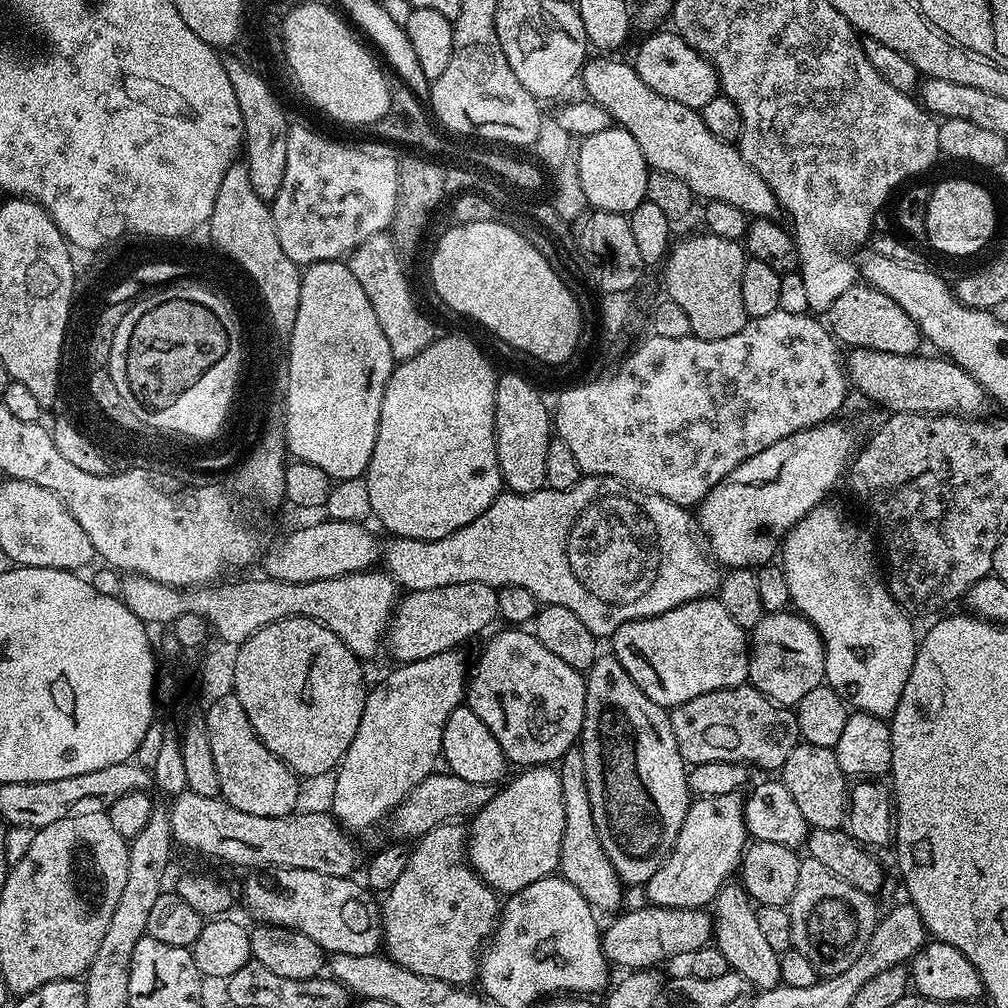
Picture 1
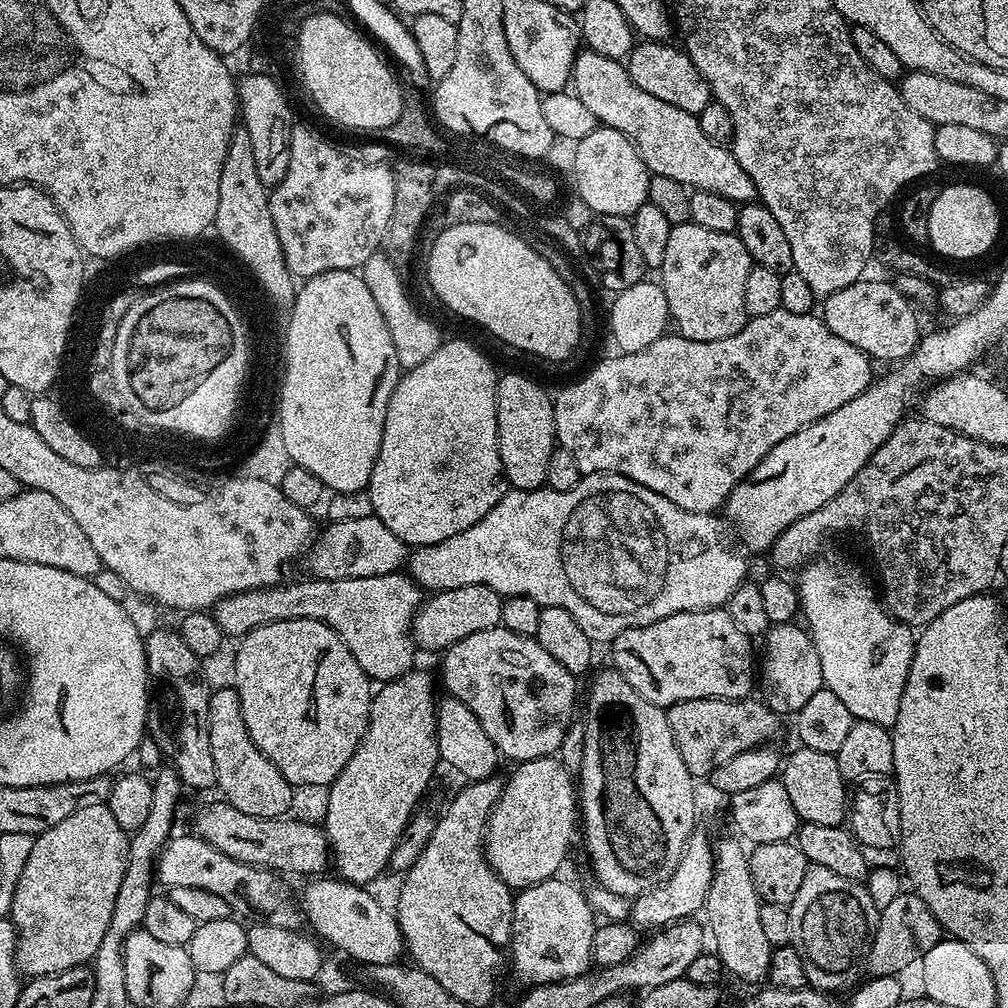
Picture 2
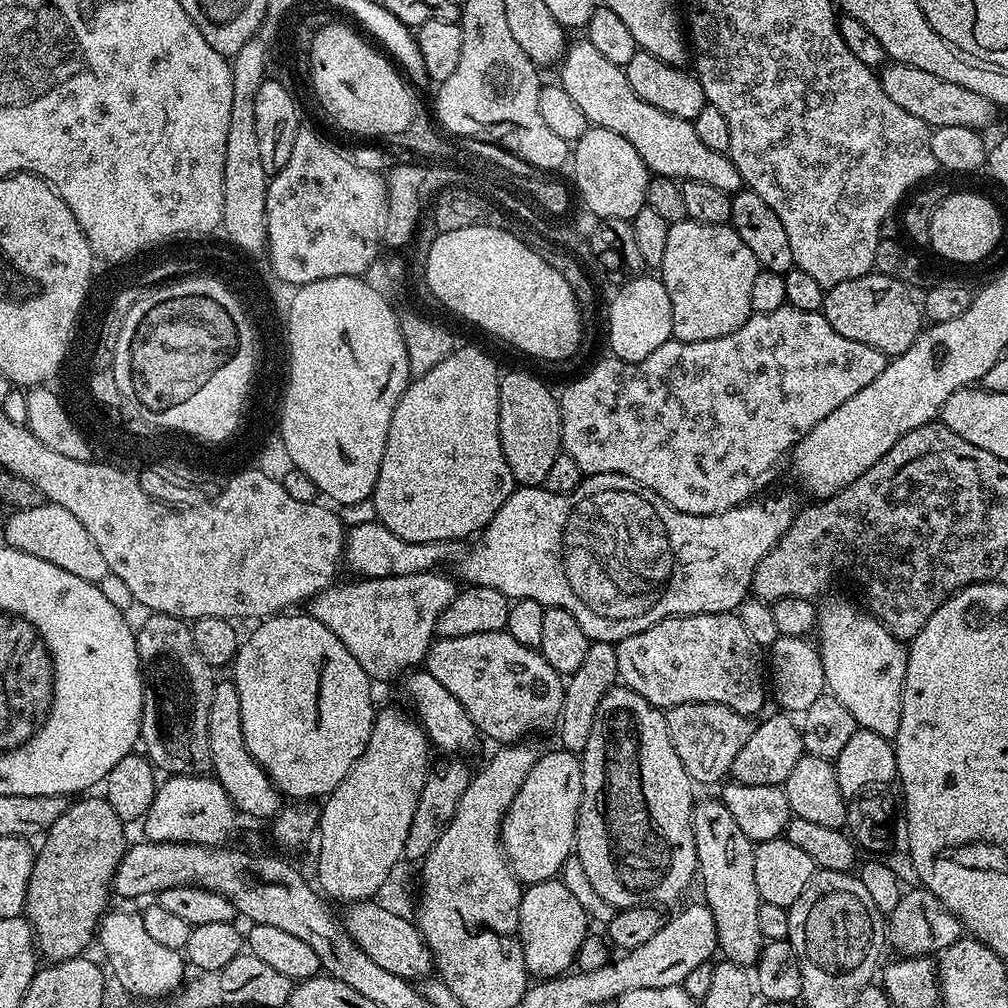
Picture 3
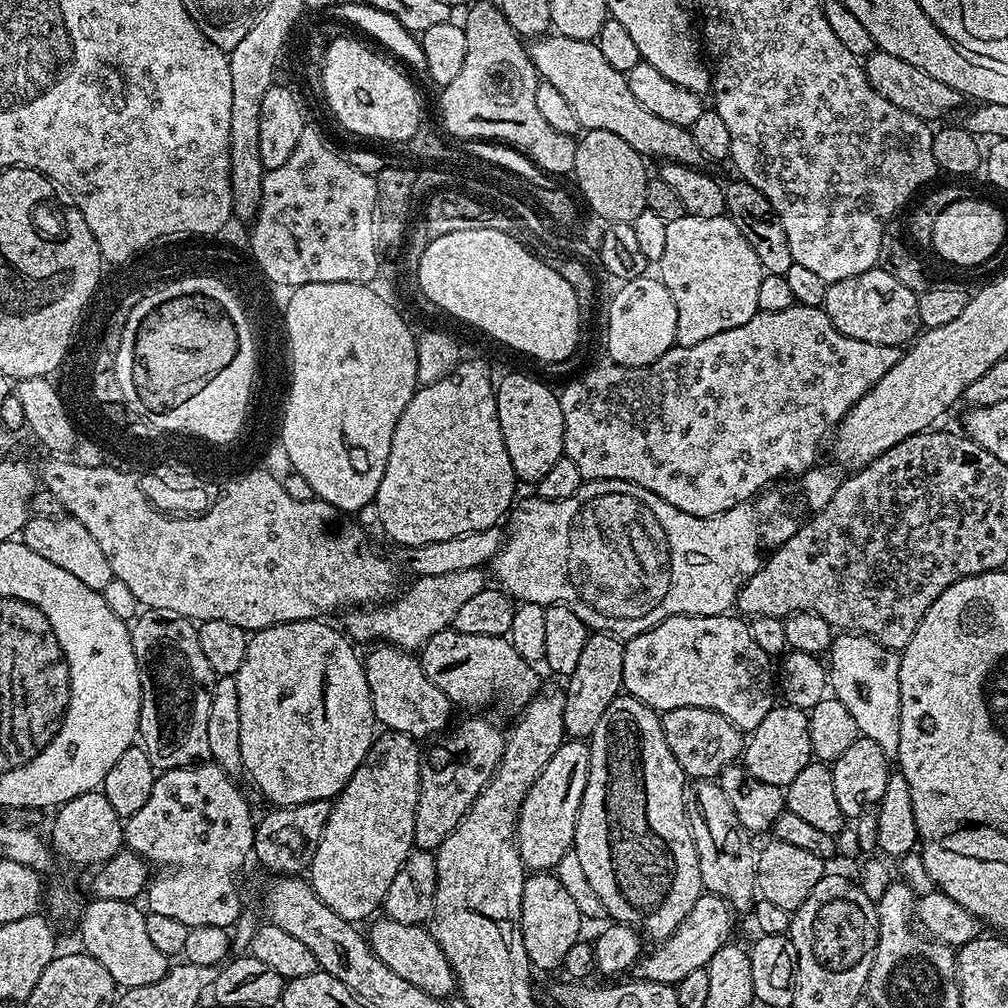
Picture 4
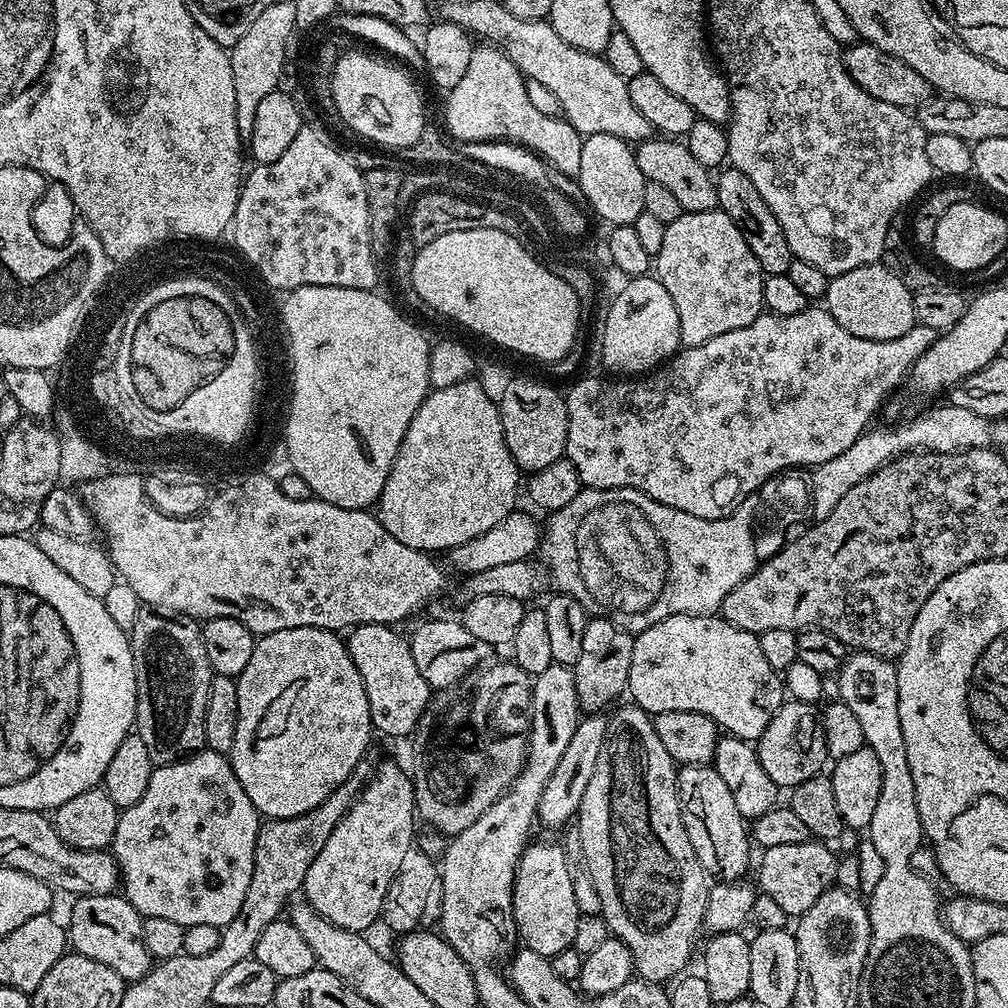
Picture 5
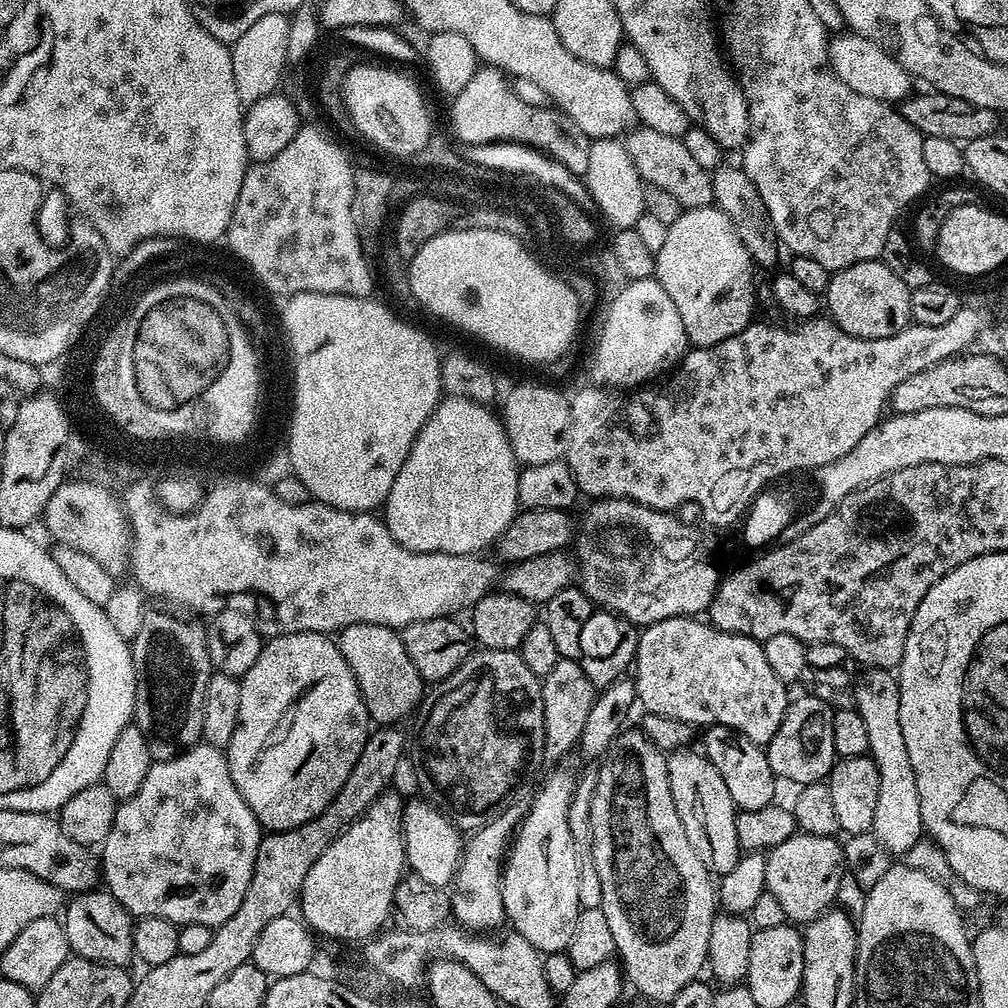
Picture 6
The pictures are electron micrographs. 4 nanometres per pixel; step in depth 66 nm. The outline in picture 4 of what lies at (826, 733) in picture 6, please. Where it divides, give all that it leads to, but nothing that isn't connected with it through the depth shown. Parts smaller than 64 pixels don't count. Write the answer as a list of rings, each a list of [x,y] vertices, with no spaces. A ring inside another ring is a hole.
[[[785,702],[772,707],[770,714],[758,722],[756,729],[744,741],[743,768],[758,778],[758,782],[770,782],[770,786],[787,789],[788,784],[794,782],[794,777],[802,774],[813,760],[808,712]]]

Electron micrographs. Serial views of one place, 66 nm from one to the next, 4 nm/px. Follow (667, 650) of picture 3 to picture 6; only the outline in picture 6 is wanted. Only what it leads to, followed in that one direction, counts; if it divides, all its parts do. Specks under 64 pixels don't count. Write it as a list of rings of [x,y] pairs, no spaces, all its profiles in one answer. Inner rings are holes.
[[[691,616],[656,620],[640,632],[634,679],[636,699],[641,705],[644,703],[644,712],[662,714],[666,718],[682,720],[693,726],[721,724],[741,732],[750,738],[750,742],[761,746],[767,746],[774,738],[790,703],[789,689],[780,681],[778,674],[770,670],[770,662],[766,662],[761,641],[742,634],[724,632],[710,622]]]

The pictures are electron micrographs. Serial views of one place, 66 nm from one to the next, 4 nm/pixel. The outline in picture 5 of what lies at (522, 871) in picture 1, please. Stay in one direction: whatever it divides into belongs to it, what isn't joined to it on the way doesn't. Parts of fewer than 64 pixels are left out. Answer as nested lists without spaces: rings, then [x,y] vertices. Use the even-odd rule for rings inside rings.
[[[588,714],[580,721],[580,725],[574,730],[574,738],[570,746],[566,746],[566,754],[562,754],[558,766],[554,769],[554,774],[546,782],[546,788],[542,790],[538,820],[548,828],[560,828],[568,819],[575,817],[580,811],[582,794],[586,794],[586,786],[590,786],[590,778],[594,778],[594,766],[598,766],[598,754],[602,754],[602,742],[606,738],[608,729],[608,716],[604,714]]]

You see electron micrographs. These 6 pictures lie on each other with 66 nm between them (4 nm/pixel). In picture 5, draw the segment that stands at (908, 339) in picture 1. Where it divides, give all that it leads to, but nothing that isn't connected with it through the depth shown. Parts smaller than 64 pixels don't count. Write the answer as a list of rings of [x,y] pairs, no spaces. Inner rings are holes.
[[[877,262],[831,277],[823,303],[842,330],[850,330],[850,334],[867,340],[893,340],[902,338],[916,324],[913,295],[898,277]]]

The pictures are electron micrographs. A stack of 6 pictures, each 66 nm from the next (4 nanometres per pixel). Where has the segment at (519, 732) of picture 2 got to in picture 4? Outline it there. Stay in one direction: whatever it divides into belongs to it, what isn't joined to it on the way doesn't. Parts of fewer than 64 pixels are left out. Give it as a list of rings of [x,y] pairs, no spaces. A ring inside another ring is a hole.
[[[445,630],[434,634],[424,647],[419,649],[418,659],[426,678],[446,694],[453,705],[468,710],[484,710],[490,704],[501,700],[508,708],[523,710],[541,691],[540,676],[535,667],[527,664],[514,650],[514,646],[502,636],[479,636]]]

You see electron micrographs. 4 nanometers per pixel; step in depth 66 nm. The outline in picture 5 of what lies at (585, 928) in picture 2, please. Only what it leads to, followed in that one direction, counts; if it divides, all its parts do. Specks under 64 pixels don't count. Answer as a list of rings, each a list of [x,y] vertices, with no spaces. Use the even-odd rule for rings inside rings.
[[[532,842],[525,847],[520,856],[520,863],[516,866],[516,881],[512,887],[512,901],[514,902],[516,930],[523,947],[550,958],[577,943],[576,931],[580,928],[582,917],[578,910],[578,902],[574,902],[574,882],[570,878],[568,858],[561,845],[559,848],[556,844],[535,844]]]

